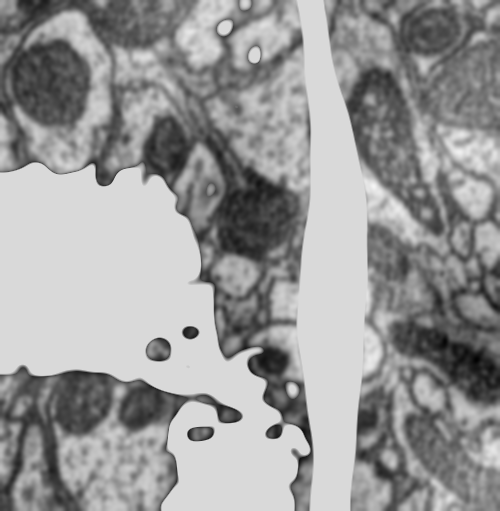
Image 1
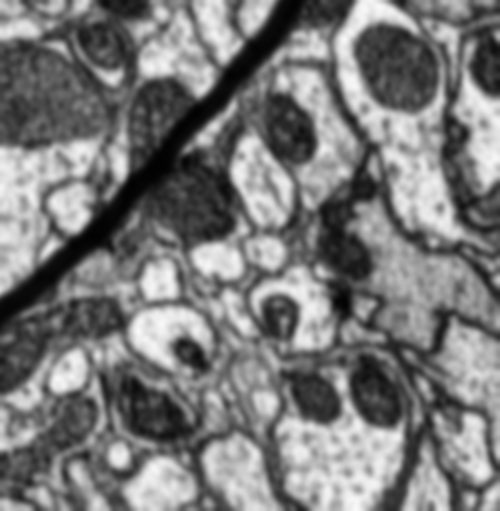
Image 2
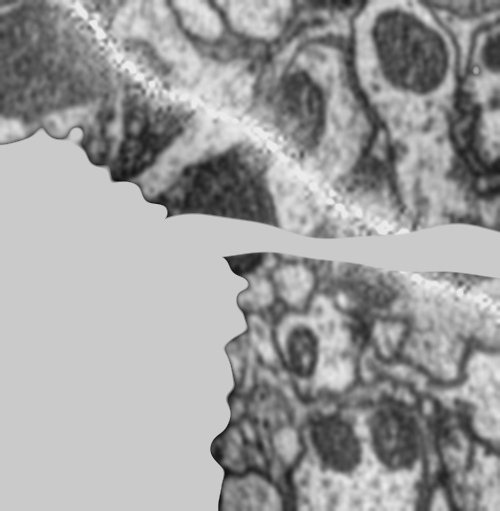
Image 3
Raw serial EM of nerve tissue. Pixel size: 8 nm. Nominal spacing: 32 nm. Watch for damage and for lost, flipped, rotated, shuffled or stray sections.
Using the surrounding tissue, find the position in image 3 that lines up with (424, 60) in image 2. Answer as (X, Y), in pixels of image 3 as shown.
(435, 47)

